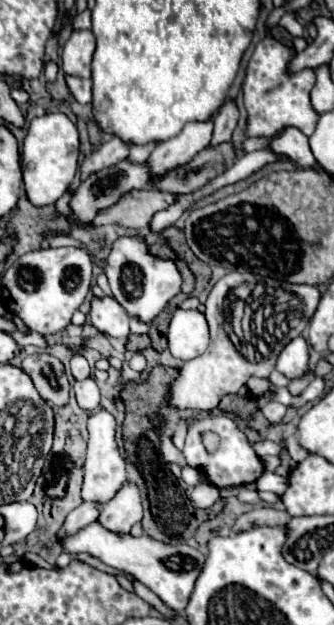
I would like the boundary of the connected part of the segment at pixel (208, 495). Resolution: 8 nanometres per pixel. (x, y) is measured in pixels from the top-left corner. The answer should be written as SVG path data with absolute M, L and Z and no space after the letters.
M197 485L191 495L191 501L195 506L207 509L220 498L219 489L213 485Z

